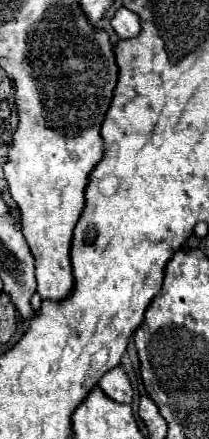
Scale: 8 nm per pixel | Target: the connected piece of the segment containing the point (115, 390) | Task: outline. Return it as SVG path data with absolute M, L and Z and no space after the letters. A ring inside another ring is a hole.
M122 367L110 369L98 381L98 387L112 401L118 401L118 403L130 403L132 401L132 387L130 387L130 381L128 381L128 377L126 377L126 373L124 373Z

